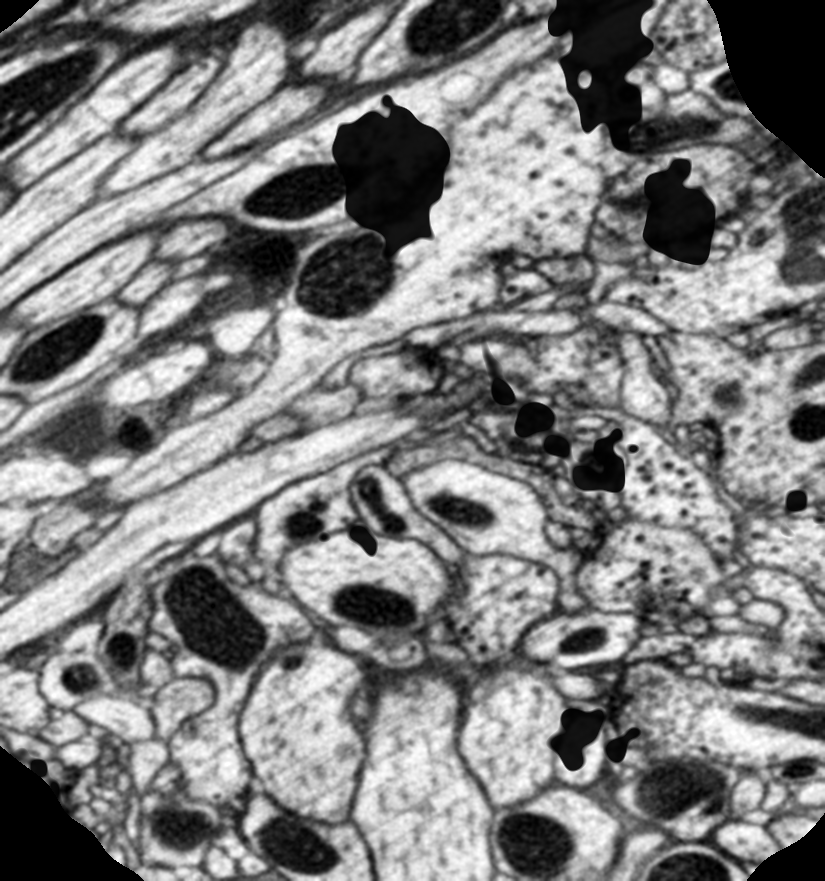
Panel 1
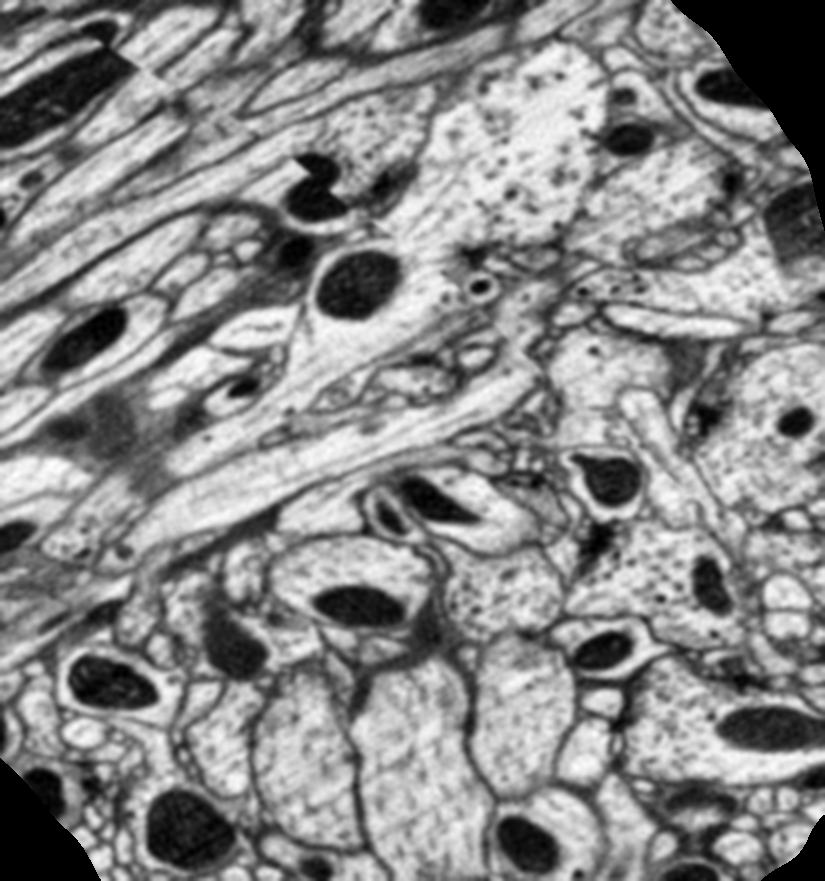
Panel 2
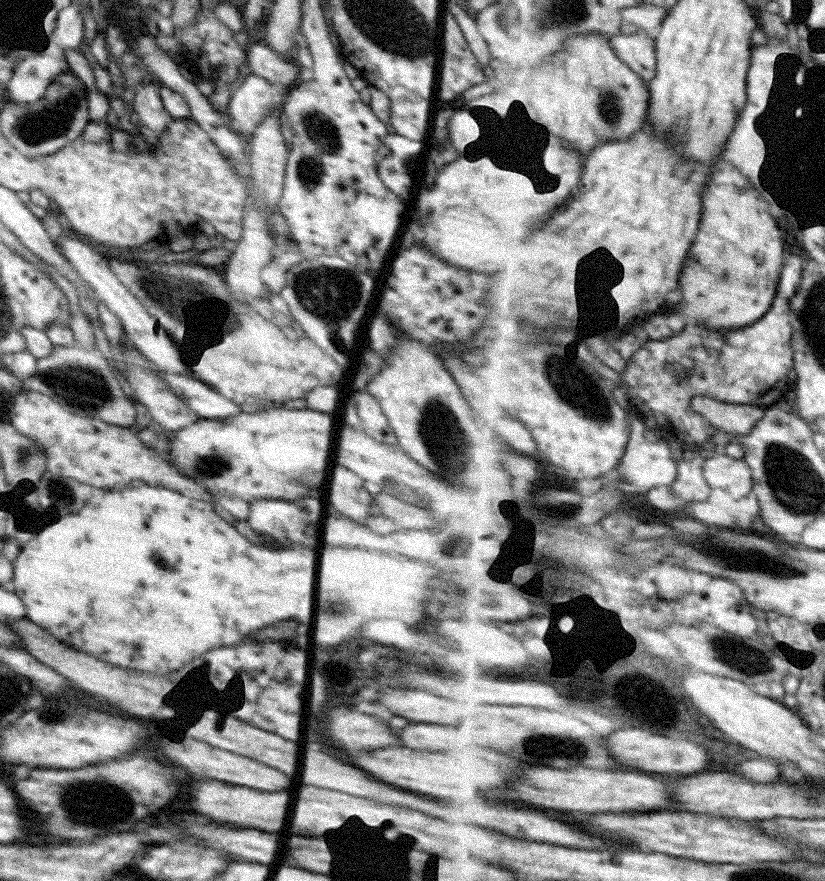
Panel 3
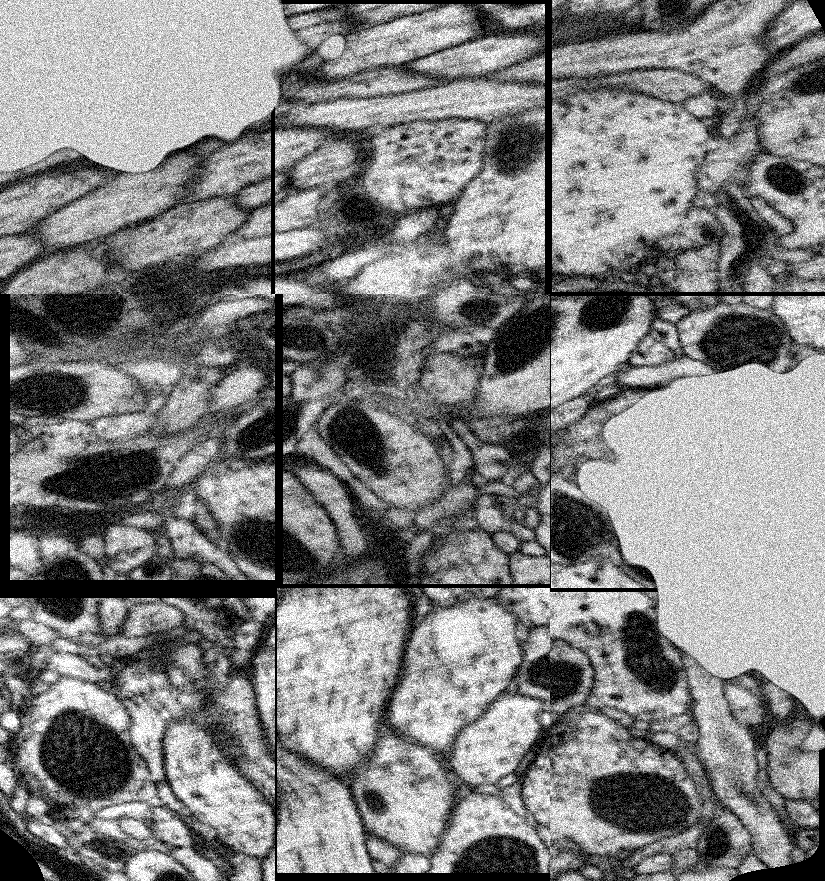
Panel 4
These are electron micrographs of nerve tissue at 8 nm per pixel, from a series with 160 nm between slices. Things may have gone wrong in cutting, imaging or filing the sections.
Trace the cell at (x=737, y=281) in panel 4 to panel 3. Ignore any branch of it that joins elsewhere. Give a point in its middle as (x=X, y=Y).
(x=23, y=464)

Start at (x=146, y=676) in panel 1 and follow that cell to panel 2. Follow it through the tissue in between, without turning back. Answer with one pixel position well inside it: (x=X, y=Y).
(x=159, y=649)

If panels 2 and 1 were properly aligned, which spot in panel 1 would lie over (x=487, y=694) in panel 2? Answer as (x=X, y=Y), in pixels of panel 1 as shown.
(x=479, y=684)

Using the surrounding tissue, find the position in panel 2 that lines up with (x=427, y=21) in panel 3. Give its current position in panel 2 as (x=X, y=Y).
(x=727, y=753)

